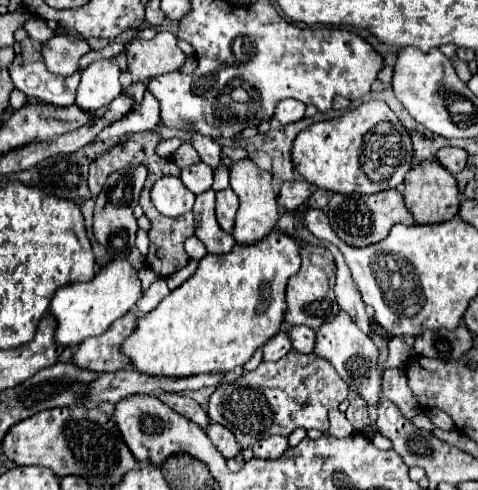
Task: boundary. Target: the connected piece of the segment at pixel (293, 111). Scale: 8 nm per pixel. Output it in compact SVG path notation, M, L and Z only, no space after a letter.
M283 99L275 109L275 119L283 125L303 119L303 115L305 115L305 105L299 103L297 99Z

